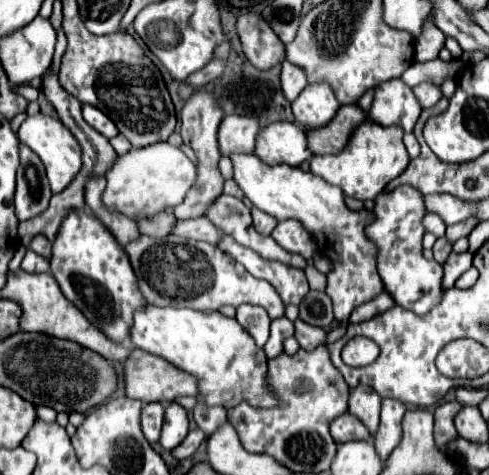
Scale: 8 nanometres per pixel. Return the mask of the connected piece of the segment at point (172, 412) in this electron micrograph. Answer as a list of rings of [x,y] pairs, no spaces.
[[[179,404],[167,406],[165,408],[165,424],[163,424],[159,444],[165,450],[173,450],[175,446],[181,444],[181,440],[187,436],[187,432],[189,432],[189,420],[187,420],[185,408]]]

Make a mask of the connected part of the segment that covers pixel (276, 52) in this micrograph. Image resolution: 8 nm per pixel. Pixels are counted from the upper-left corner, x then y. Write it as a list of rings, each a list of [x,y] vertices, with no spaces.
[[[247,12],[237,18],[237,34],[241,38],[243,52],[247,60],[259,68],[259,70],[269,70],[285,60],[285,46],[279,40],[279,36],[265,24],[265,20],[255,14]]]

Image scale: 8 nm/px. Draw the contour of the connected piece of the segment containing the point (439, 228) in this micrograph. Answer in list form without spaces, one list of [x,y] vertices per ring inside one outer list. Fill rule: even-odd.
[[[425,214],[425,216],[423,216],[423,226],[427,228],[427,232],[435,234],[437,238],[445,236],[445,222],[443,222],[441,216],[437,216],[437,214]]]

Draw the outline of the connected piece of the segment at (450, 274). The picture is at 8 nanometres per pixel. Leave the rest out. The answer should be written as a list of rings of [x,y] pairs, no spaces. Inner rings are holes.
[[[451,252],[451,256],[447,258],[443,270],[445,270],[445,276],[443,276],[443,288],[453,288],[455,280],[471,268],[471,260],[473,260],[473,254],[471,252]]]

